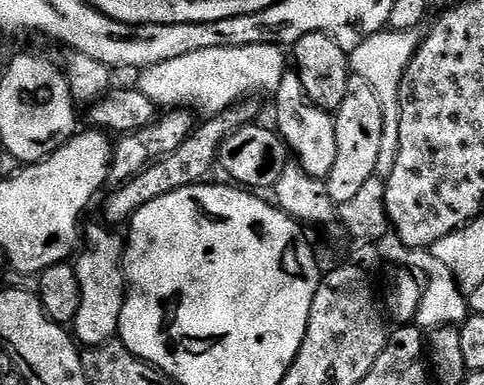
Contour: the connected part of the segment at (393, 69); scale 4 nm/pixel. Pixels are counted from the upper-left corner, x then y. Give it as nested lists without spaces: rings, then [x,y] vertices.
[[[389,29],[371,35],[359,47],[349,53],[349,67],[354,77],[367,79],[375,95],[379,98],[379,107],[383,107],[383,140],[379,147],[379,158],[376,164],[375,175],[387,179],[391,171],[395,171],[395,155],[399,151],[399,83],[403,79],[403,71],[407,63],[415,55],[417,46],[421,43],[422,34],[417,31],[399,31]]]

